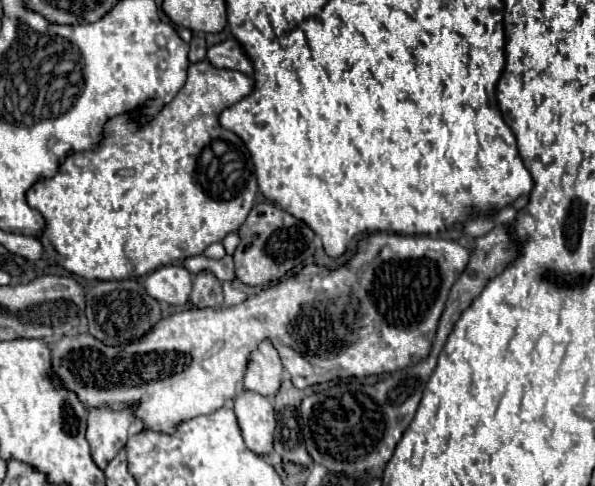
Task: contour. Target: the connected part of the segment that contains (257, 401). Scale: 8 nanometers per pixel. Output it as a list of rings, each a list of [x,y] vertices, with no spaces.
[[[239,387],[235,399],[235,415],[247,447],[259,455],[269,455],[273,447],[275,411],[271,399]]]

